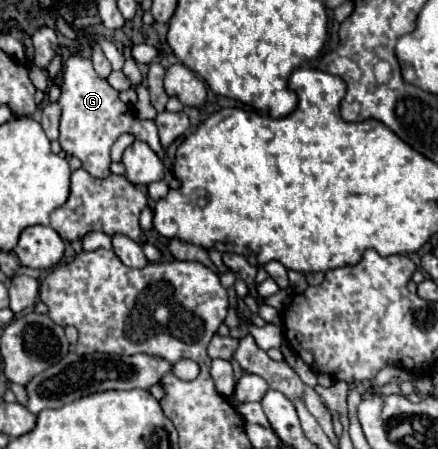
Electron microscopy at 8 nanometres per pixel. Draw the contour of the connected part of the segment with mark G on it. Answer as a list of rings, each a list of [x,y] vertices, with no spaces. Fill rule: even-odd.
[[[80,54],[70,56],[64,62],[62,76],[60,76],[60,108],[62,108],[62,118],[60,118],[60,146],[66,154],[72,154],[76,158],[70,160],[70,168],[78,170],[80,160],[82,168],[92,174],[94,178],[106,178],[110,176],[110,148],[114,140],[120,134],[132,134],[136,140],[146,142],[162,160],[166,158],[164,148],[158,142],[158,130],[154,120],[140,120],[130,104],[124,104],[118,96],[118,92],[108,84],[106,78],[100,78],[94,68],[90,58],[84,58]]]

